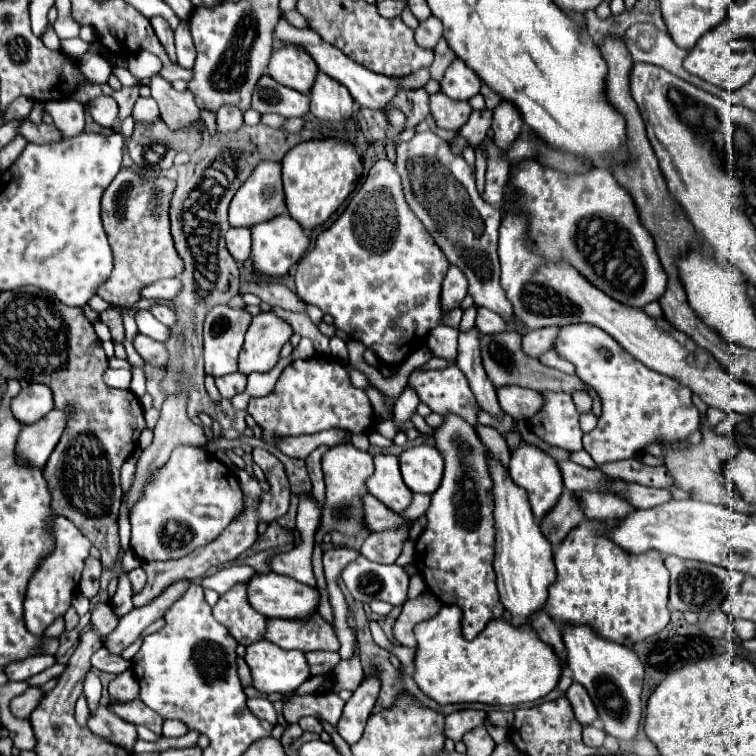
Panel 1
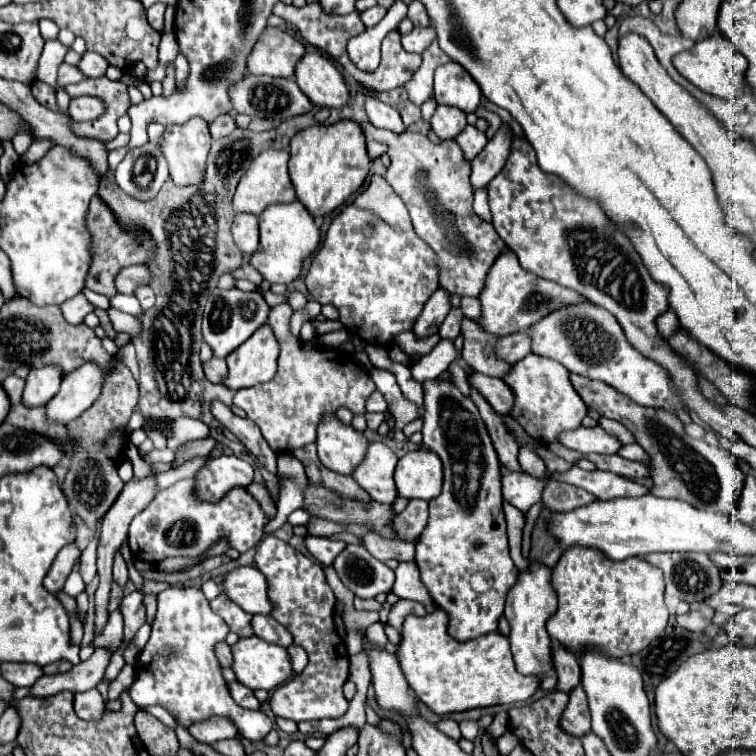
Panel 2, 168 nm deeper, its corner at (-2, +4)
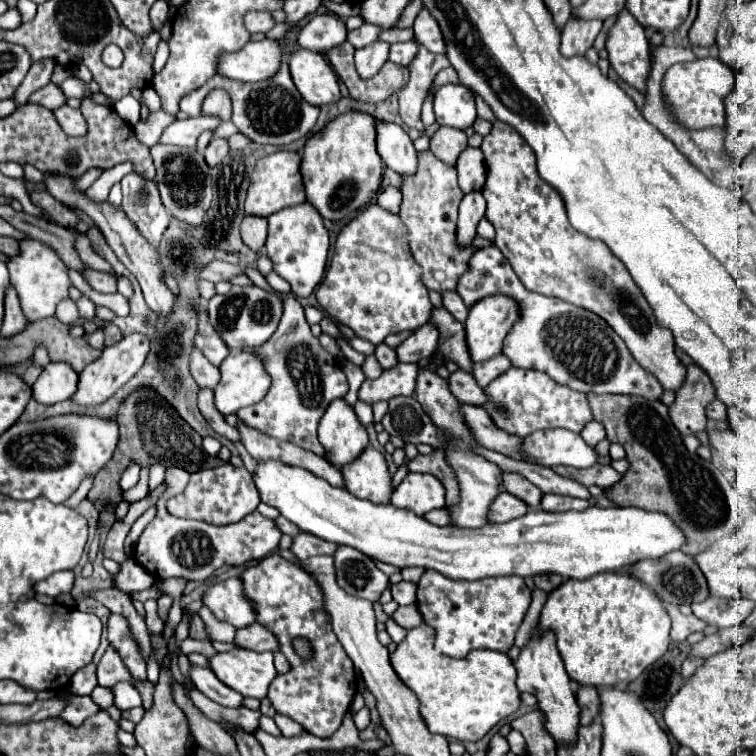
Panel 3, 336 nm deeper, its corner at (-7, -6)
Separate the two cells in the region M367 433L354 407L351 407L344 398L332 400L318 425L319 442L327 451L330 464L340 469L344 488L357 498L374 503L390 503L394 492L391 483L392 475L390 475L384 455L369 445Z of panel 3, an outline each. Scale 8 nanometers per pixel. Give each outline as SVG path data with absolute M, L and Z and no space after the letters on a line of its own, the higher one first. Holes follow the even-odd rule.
M344 398L332 400L318 425L319 442L327 451L330 464L338 469L368 448L367 433L354 407Z
M368 445L358 458L340 468L344 488L357 498L390 503L394 490L384 455Z

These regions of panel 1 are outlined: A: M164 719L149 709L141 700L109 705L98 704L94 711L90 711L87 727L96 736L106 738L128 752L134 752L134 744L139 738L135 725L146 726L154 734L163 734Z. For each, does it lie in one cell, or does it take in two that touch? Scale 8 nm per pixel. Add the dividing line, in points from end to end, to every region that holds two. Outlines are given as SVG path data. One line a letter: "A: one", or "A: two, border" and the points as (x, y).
A: two, border (108, 705), (118, 716), (135, 724)

